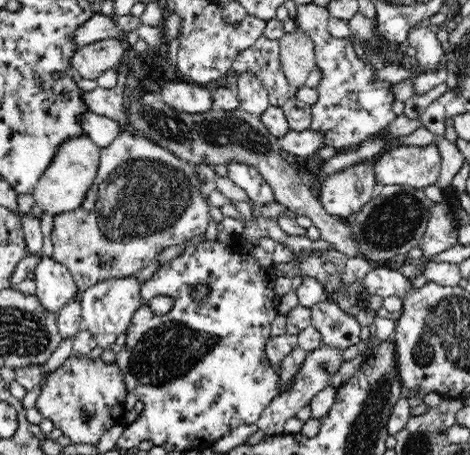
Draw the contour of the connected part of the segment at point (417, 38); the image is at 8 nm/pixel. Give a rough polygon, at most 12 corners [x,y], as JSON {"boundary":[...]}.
{"boundary":[[426,24],[407,33],[416,49],[414,61],[423,72],[434,73],[447,47]]}

